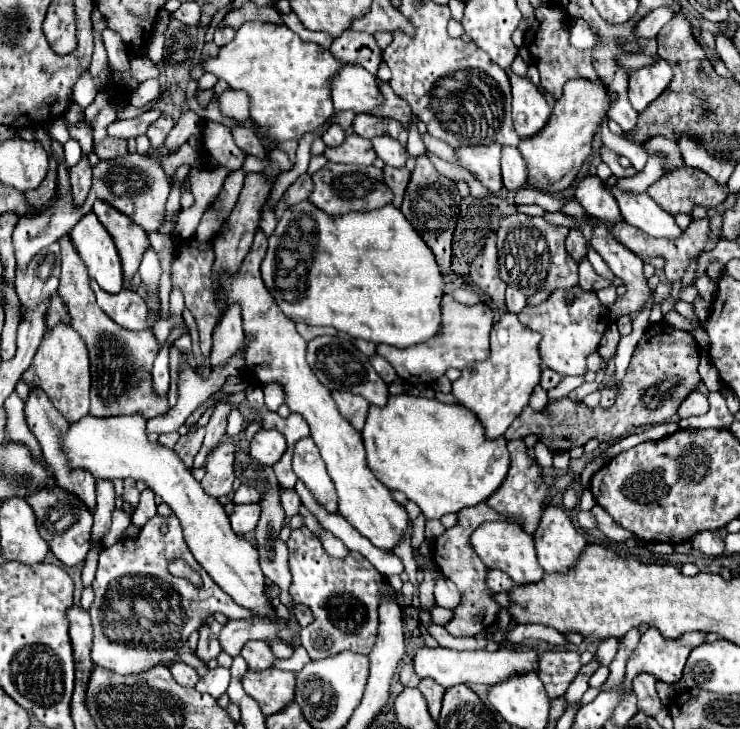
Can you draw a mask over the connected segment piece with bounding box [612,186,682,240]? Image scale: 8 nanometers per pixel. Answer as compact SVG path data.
M612 186L612 194L620 204L624 220L654 238L676 240L682 236L682 228L674 222L674 216L662 210L646 192L644 194L622 194Z

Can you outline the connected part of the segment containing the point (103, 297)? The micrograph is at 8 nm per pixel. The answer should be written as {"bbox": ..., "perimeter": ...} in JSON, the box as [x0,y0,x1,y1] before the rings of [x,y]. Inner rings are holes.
{"bbox":[90,280,146,330],"perimeter":[[[94,280],[90,282],[90,288],[98,296],[98,306],[108,314],[116,324],[120,324],[126,330],[142,330],[146,328],[146,302],[140,294],[130,290],[120,290],[118,294],[104,292]]]}

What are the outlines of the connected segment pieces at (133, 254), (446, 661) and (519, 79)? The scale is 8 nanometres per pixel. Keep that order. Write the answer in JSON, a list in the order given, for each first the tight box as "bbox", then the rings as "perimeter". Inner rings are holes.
[{"bbox":[94,200,150,282],"perimeter":[[[104,200],[94,202],[94,214],[106,226],[106,230],[112,234],[112,238],[118,246],[118,254],[122,258],[124,280],[128,282],[132,278],[132,274],[138,270],[138,264],[142,260],[142,250],[146,250],[146,246],[150,244],[148,236],[142,228],[138,228],[134,222],[130,222],[130,218],[126,218],[126,214],[122,214],[120,210],[116,210],[114,206],[110,206]]]},{"bbox":[414,646,538,688],"perimeter":[[[422,646],[418,648],[416,656],[414,656],[414,672],[420,680],[424,678],[432,678],[438,684],[442,684],[444,688],[454,686],[454,684],[494,684],[500,682],[502,678],[506,678],[506,674],[516,674],[516,672],[534,672],[538,668],[538,656],[532,648],[524,648],[524,650],[496,650],[496,652],[488,652],[488,650],[472,650],[472,652],[458,652],[458,650],[450,650],[450,648],[428,648]]]},{"bbox":[506,68,550,138],"perimeter":[[[506,68],[506,74],[512,84],[514,128],[520,138],[534,136],[538,130],[542,130],[550,116],[550,106],[544,98],[544,92],[534,86],[526,76],[518,76],[510,68]]]}]

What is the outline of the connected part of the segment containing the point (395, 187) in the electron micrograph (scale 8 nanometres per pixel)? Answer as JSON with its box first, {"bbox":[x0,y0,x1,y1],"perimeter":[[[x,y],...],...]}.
{"bbox":[384,166,410,208],"perimeter":[[[384,166],[384,182],[386,182],[386,186],[392,190],[392,194],[394,194],[392,204],[394,204],[396,208],[400,208],[400,204],[402,204],[404,190],[406,190],[406,186],[408,186],[408,180],[410,180],[410,172],[408,172],[406,168]]]}

